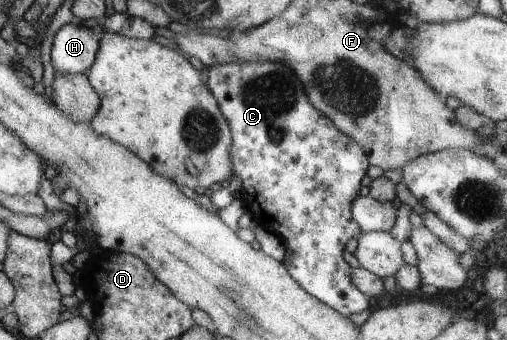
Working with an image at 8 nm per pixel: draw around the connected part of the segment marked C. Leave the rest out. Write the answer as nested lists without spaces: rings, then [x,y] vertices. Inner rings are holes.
[[[247,61],[234,62],[209,67],[208,75],[207,86],[211,94],[217,99],[220,113],[228,122],[231,131],[229,154],[232,162],[232,177],[236,175],[242,181],[239,195],[250,204],[250,212],[255,221],[260,223],[266,231],[276,234],[283,239],[286,251],[282,262],[289,271],[290,277],[304,291],[307,291],[310,295],[313,295],[316,299],[328,305],[329,308],[335,309],[342,315],[349,316],[360,313],[366,308],[369,309],[369,299],[352,283],[351,267],[344,260],[346,243],[350,239],[356,239],[362,235],[360,226],[352,217],[351,209],[352,202],[356,199],[360,187],[362,187],[360,181],[366,175],[366,170],[369,166],[369,161],[365,156],[364,150],[351,137],[345,136],[339,129],[336,129],[336,126],[308,101],[302,82],[286,64],[278,64],[277,62],[264,62],[263,64]]]

